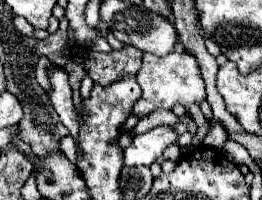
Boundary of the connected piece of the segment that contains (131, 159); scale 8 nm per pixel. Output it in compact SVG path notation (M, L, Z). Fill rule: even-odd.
M158 126L146 134L134 136L132 144L122 152L122 162L124 166L150 166L162 156L166 146L176 142L176 138L178 136L170 126Z

